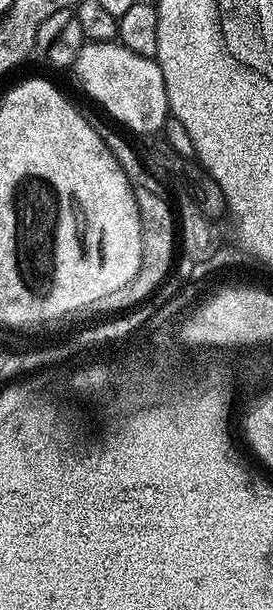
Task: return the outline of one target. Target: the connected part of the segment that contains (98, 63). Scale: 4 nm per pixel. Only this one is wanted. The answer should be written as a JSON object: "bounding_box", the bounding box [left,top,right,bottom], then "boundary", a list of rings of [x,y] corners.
{"bounding_box":[73,41,169,134],"boundary":[[[118,41],[87,42],[75,58],[73,72],[79,77],[83,90],[99,102],[99,106],[111,118],[128,126],[135,134],[155,134],[162,131],[169,117],[165,80],[155,58],[137,56],[129,48],[120,46]]]}

